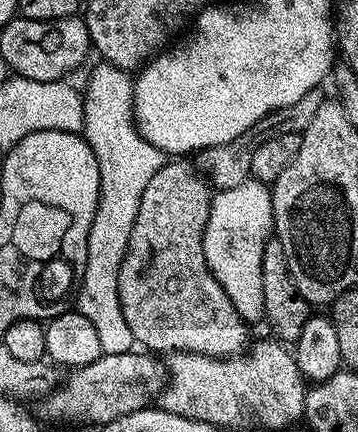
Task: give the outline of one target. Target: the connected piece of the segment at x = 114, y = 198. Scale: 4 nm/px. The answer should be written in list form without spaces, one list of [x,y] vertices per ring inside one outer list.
[[[105,61],[99,64],[84,86],[82,97],[84,125],[81,134],[96,157],[96,165],[100,165],[100,197],[96,217],[92,217],[92,229],[88,233],[88,261],[82,287],[76,296],[76,310],[92,321],[103,355],[115,355],[128,353],[136,347],[132,329],[128,329],[128,321],[124,321],[124,313],[120,309],[120,265],[132,237],[140,197],[144,197],[148,181],[160,173],[168,159],[138,131],[134,119],[134,79],[131,72],[121,71]]]

